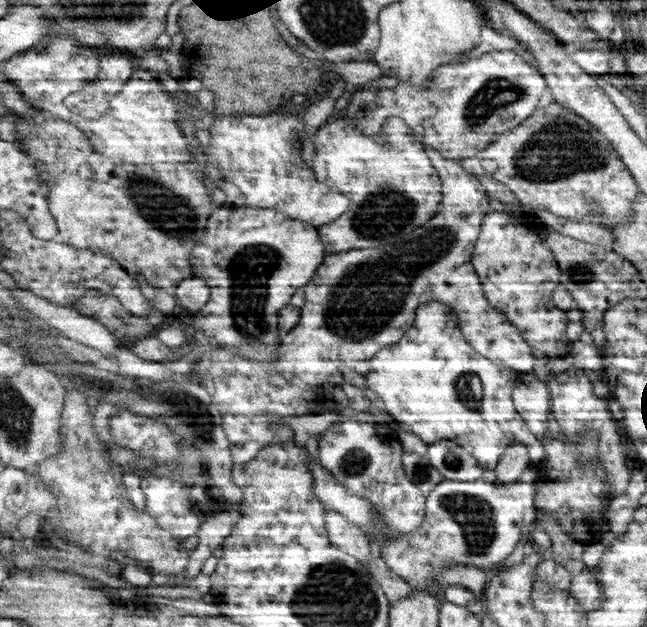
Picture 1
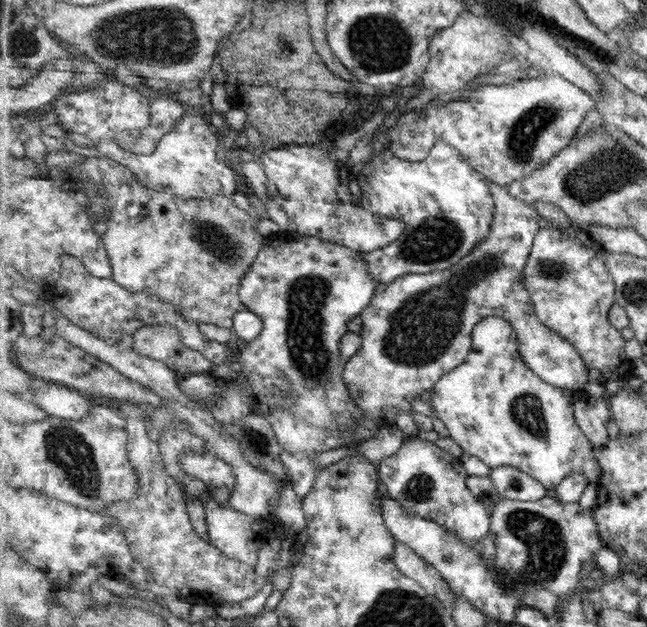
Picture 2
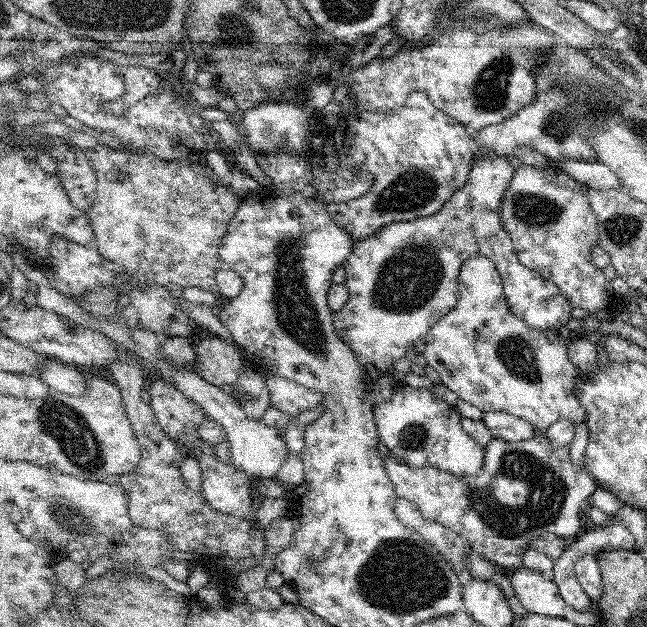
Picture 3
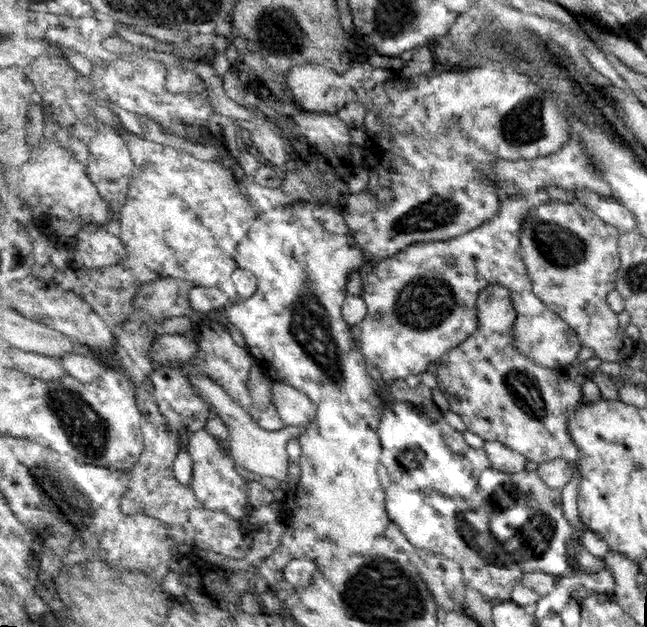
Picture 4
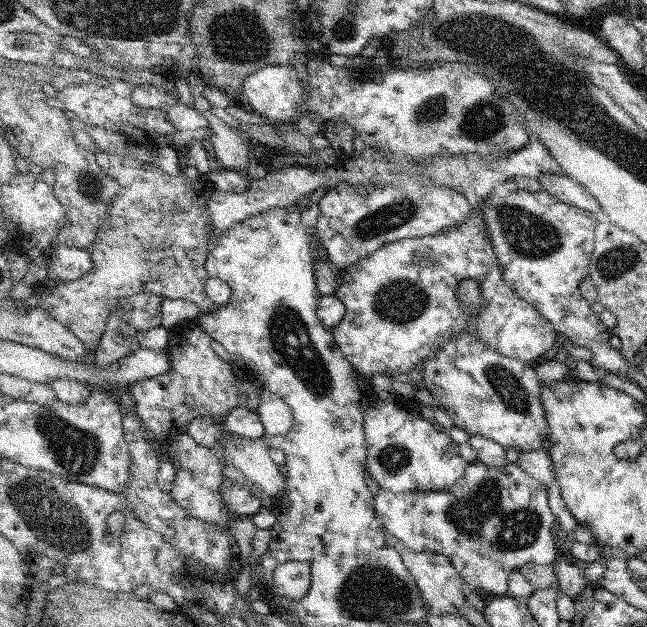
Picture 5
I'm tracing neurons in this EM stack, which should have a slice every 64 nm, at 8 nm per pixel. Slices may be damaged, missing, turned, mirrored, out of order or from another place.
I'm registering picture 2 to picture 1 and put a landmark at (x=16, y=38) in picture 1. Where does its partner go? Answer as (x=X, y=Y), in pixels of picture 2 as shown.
(x=63, y=77)

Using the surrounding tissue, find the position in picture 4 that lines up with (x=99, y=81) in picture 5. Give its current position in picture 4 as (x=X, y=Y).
(x=137, y=65)

